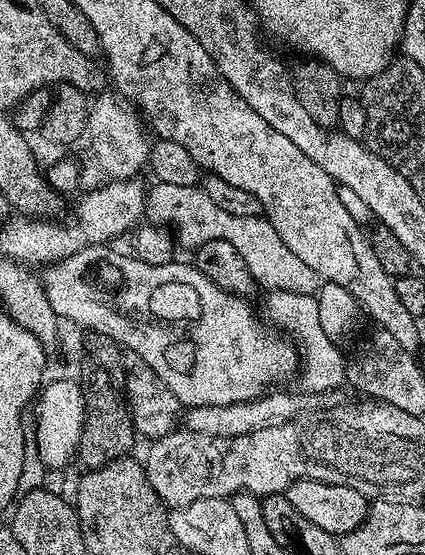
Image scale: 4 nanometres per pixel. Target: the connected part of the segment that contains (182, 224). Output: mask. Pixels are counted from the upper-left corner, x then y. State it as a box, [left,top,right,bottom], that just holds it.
[145,183,320,295]

